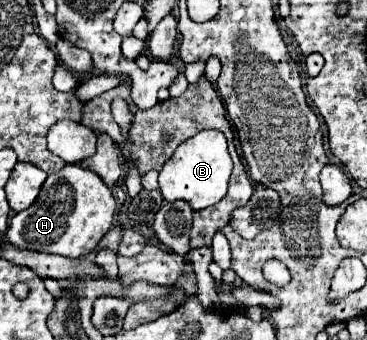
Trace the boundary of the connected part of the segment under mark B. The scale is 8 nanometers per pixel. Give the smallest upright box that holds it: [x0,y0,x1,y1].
[159,129,233,211]

